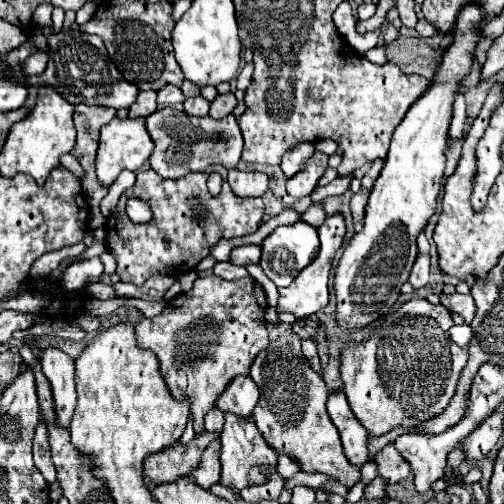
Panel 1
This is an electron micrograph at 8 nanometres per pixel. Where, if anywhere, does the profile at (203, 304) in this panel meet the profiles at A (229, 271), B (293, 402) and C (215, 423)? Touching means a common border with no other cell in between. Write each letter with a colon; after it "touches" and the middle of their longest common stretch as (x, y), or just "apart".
A: touches (230, 278)
B: touches (256, 357)
C: touches (205, 416)

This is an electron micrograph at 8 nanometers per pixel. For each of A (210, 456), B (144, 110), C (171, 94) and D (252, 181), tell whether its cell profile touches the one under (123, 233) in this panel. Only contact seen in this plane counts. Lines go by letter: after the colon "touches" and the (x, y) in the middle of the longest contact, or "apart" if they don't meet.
A: apart
B: apart
C: apart
D: touches (233, 190)

